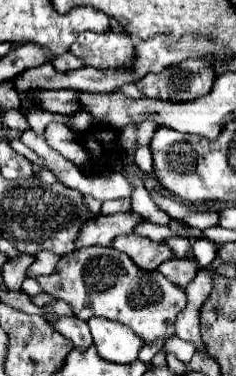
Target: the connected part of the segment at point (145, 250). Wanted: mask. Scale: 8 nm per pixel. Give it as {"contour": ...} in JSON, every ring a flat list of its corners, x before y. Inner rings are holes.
{"contour":[[140,235,120,237,112,243,112,247,126,253,130,259,134,259,134,263,138,263,138,267,144,267,146,271,154,271,160,267,160,263,174,257,172,249,168,245,156,243,156,241,140,237]]}

